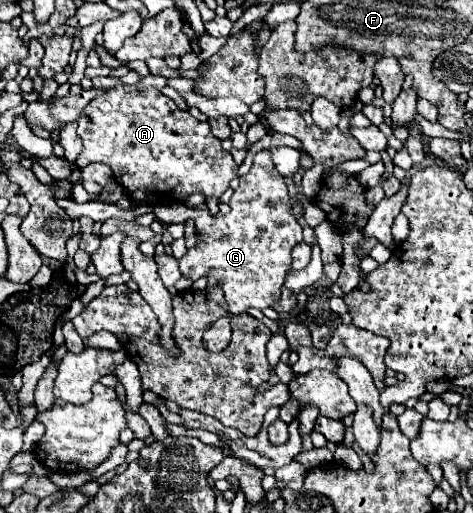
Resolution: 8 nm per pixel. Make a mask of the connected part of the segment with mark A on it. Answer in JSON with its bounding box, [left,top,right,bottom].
[75,85,237,203]

